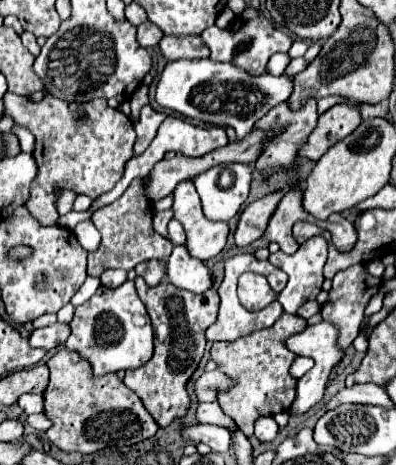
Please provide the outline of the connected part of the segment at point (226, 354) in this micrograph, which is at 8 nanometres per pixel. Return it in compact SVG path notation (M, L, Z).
M283 313L277 319L277 323L271 325L269 329L255 331L235 341L215 341L211 345L211 351L209 351L211 361L217 363L217 369L221 373L237 381L233 387L219 391L217 403L221 405L223 413L229 415L247 437L253 437L253 423L259 417L275 417L277 413L283 413L291 407L295 399L297 379L289 375L289 367L297 355L287 349L285 341L287 337L303 331L305 327L307 327L307 321L303 317Z

